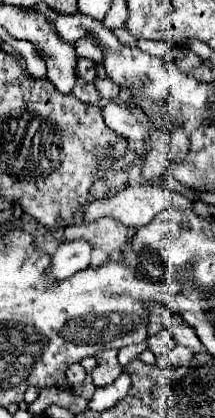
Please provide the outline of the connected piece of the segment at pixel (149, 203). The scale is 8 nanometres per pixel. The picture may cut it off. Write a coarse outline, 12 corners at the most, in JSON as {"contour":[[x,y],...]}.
{"contour":[[128,186],[108,200],[86,204],[82,220],[106,214],[144,226],[166,208],[192,202],[156,186]]}

